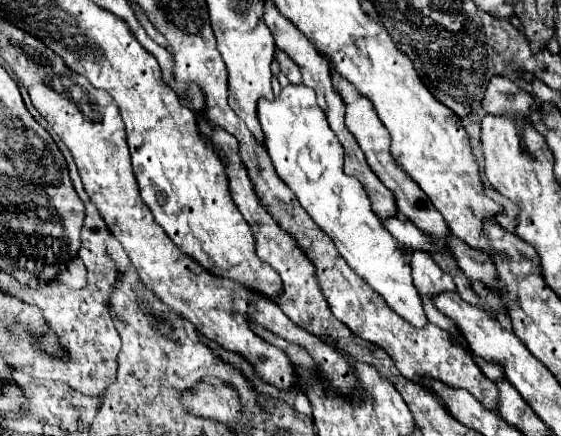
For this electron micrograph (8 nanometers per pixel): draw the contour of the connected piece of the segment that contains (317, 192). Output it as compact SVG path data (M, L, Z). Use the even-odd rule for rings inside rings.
M288 85L272 101L260 99L258 119L264 131L264 145L272 157L278 177L292 189L306 213L324 233L330 235L346 263L374 291L378 291L400 317L414 327L424 327L428 319L424 315L422 299L412 285L408 261L406 257L400 257L402 247L370 209L370 201L362 185L342 173L344 149L340 141L336 141L312 89L304 85Z

